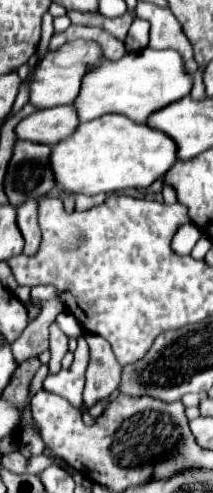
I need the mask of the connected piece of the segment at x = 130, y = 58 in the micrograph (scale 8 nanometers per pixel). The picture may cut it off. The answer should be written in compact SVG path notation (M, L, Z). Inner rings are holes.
M150 47L138 53L126 53L118 61L100 59L100 63L90 65L86 75L82 77L80 93L72 101L76 115L80 121L96 119L98 115L106 113L120 113L136 123L144 123L150 113L156 109L182 99L192 89L192 77L184 73L180 53L172 49L154 51Z

